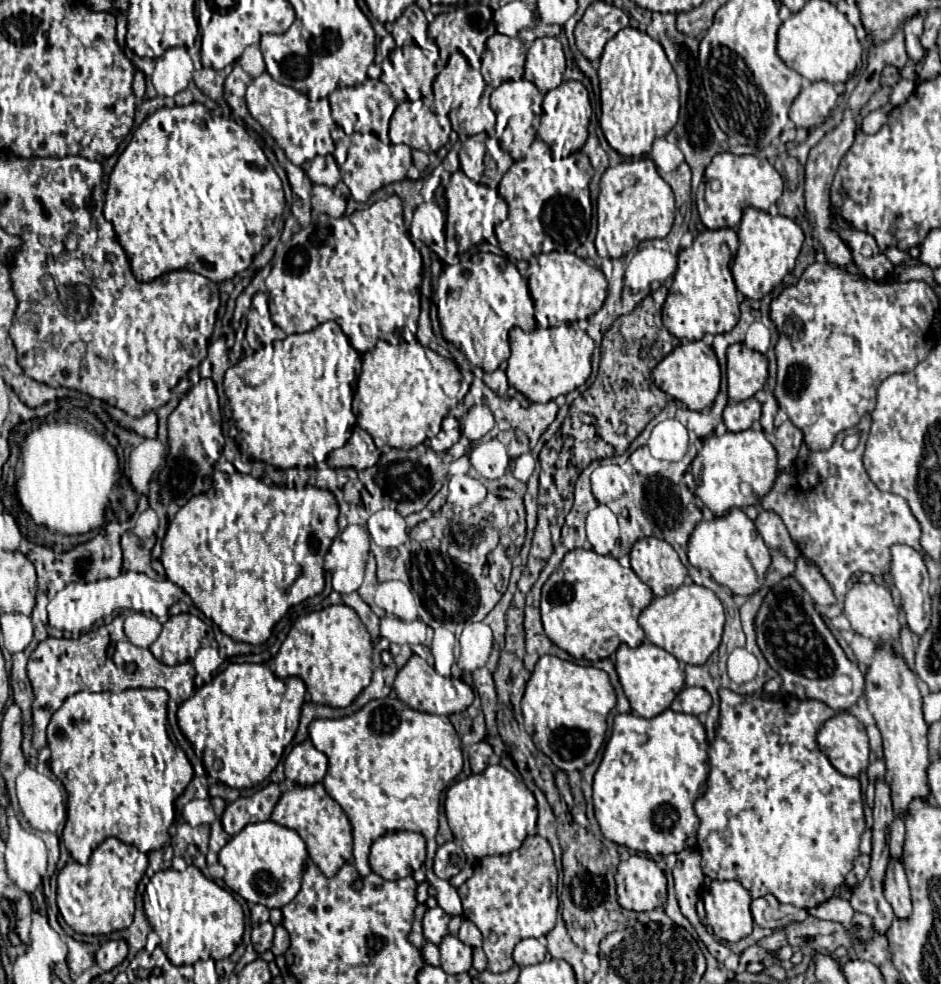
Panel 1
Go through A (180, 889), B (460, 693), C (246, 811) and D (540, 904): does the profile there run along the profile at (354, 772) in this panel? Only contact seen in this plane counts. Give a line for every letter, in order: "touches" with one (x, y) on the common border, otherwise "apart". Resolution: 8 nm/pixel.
A: apart
B: touches (418, 710)
C: apart
D: touches (460, 901)

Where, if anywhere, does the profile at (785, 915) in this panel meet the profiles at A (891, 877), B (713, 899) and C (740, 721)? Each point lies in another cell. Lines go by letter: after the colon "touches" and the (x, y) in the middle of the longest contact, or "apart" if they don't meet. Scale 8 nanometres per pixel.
A: apart
B: touches (751, 913)
C: touches (780, 902)

